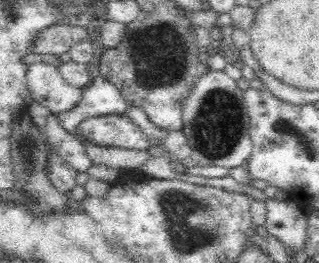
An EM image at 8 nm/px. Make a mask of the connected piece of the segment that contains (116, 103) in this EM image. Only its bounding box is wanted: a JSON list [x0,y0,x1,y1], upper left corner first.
[58,76,129,134]

